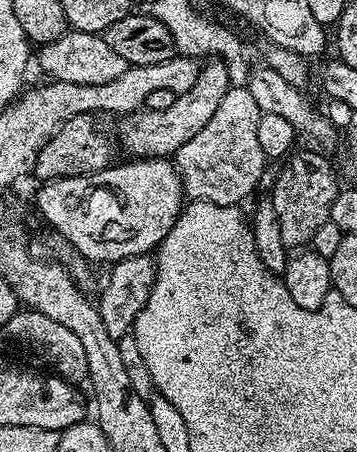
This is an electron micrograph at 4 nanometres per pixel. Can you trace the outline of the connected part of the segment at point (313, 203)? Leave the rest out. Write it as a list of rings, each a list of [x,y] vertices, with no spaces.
[[[299,151],[288,156],[284,164],[286,167],[278,173],[273,183],[271,196],[275,217],[279,217],[279,233],[283,236],[286,249],[301,249],[312,244],[319,225],[329,222],[331,204],[339,190],[337,171],[329,164],[327,156],[317,151]]]

